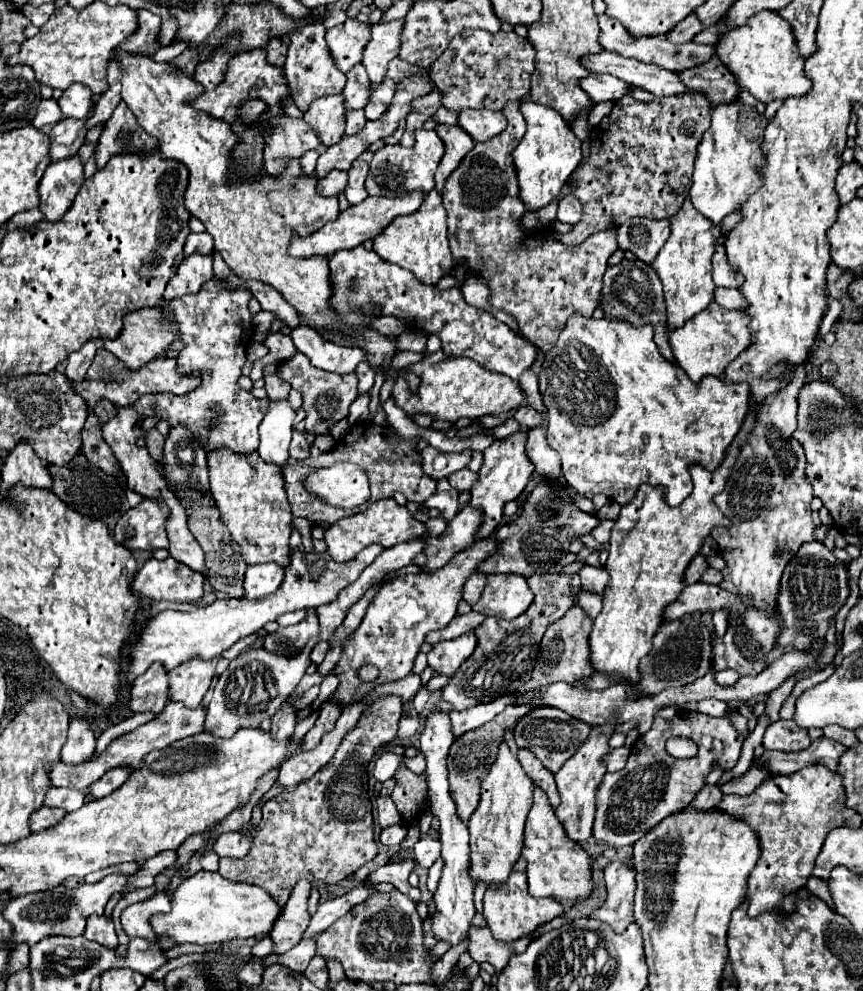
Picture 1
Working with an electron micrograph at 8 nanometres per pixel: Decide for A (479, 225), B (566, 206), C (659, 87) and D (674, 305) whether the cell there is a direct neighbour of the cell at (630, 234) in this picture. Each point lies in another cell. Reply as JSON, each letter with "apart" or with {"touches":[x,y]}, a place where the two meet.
{"A":{"touches":[616,239]},"B":"apart","C":"apart","D":{"touches":[670,231]}}

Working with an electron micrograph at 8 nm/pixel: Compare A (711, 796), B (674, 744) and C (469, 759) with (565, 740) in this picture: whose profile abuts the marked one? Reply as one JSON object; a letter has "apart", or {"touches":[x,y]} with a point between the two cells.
{"A":"apart","B":"apart","C":{"touches":[525,714]}}

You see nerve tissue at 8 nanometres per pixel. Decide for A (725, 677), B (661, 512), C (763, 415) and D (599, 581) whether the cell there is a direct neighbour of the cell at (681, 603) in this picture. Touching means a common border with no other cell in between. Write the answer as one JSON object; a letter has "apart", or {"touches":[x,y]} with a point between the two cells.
{"A":"apart","B":{"touches":[672,602]},"C":{"touches":[739,596]},"D":"apart"}

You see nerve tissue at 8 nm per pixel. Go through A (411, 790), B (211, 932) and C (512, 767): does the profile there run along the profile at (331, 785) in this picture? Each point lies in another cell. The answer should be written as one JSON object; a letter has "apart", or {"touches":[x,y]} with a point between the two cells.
{"A":"apart","B":{"touches":[252,884]},"C":"apart"}

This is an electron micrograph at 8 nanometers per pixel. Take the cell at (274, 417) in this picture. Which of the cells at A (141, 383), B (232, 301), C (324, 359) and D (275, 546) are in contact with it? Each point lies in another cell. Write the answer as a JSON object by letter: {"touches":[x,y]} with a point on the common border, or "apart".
{"A":"apart","B":{"touches":[259,425]},"C":"apart","D":{"touches":[266,460]}}

